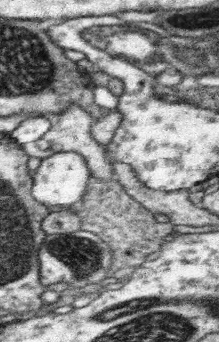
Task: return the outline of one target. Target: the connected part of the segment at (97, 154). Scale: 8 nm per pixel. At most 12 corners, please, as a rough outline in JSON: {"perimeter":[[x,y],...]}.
{"perimeter":[[76,103],[40,137],[47,157],[81,154],[93,177],[113,178],[104,146],[90,134],[96,115]]}

